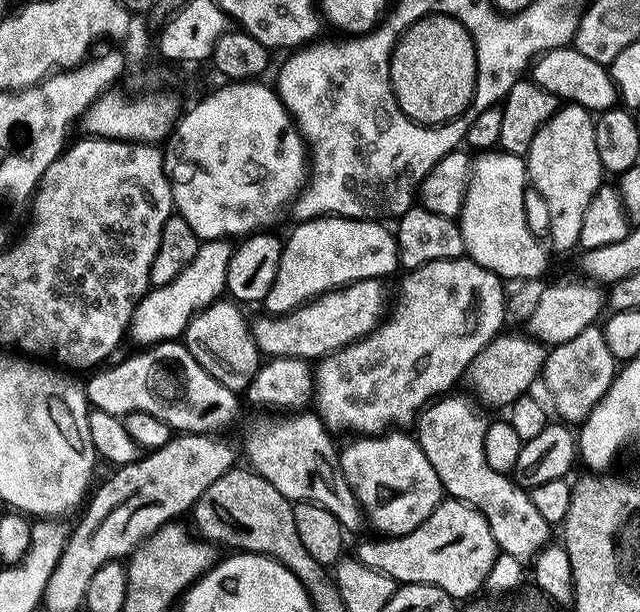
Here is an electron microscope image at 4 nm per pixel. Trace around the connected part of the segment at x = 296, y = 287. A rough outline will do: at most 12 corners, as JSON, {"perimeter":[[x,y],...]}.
{"perimeter":[[340,216],[287,237],[273,316],[401,271],[393,229]]}

